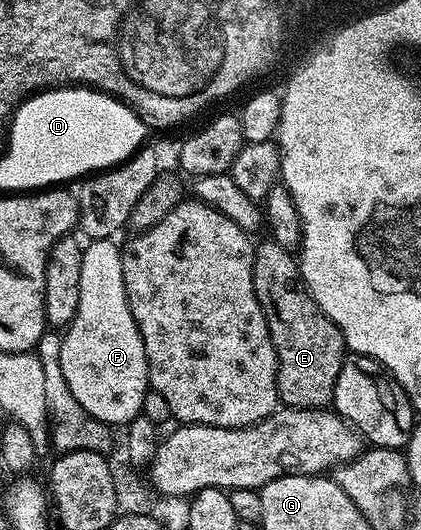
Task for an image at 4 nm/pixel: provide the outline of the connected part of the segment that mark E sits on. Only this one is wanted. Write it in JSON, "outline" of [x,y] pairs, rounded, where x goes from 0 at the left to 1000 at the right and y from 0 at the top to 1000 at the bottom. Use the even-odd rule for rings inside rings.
{"outline":[[[648,455],[615,457],[603,470],[599,530],[656,658],[663,755],[682,768],[781,770],[827,657],[803,615],[758,583],[727,547],[710,491]]]}

